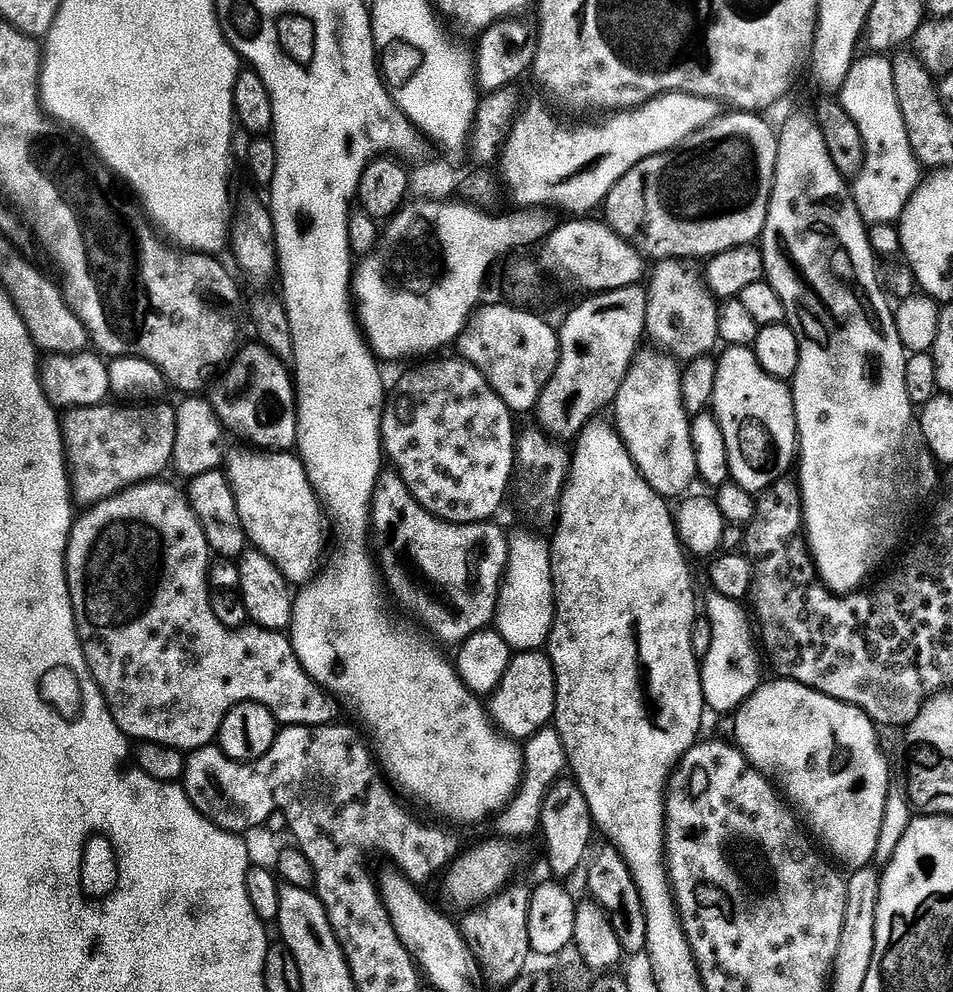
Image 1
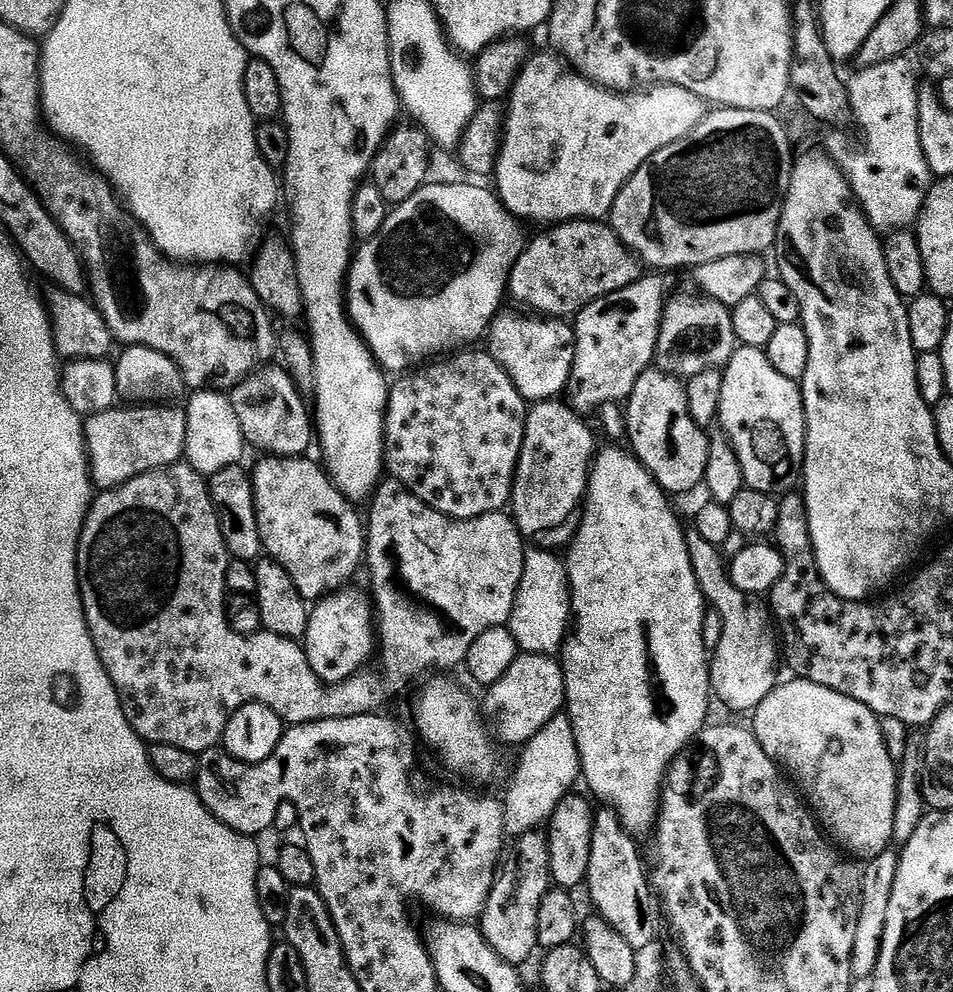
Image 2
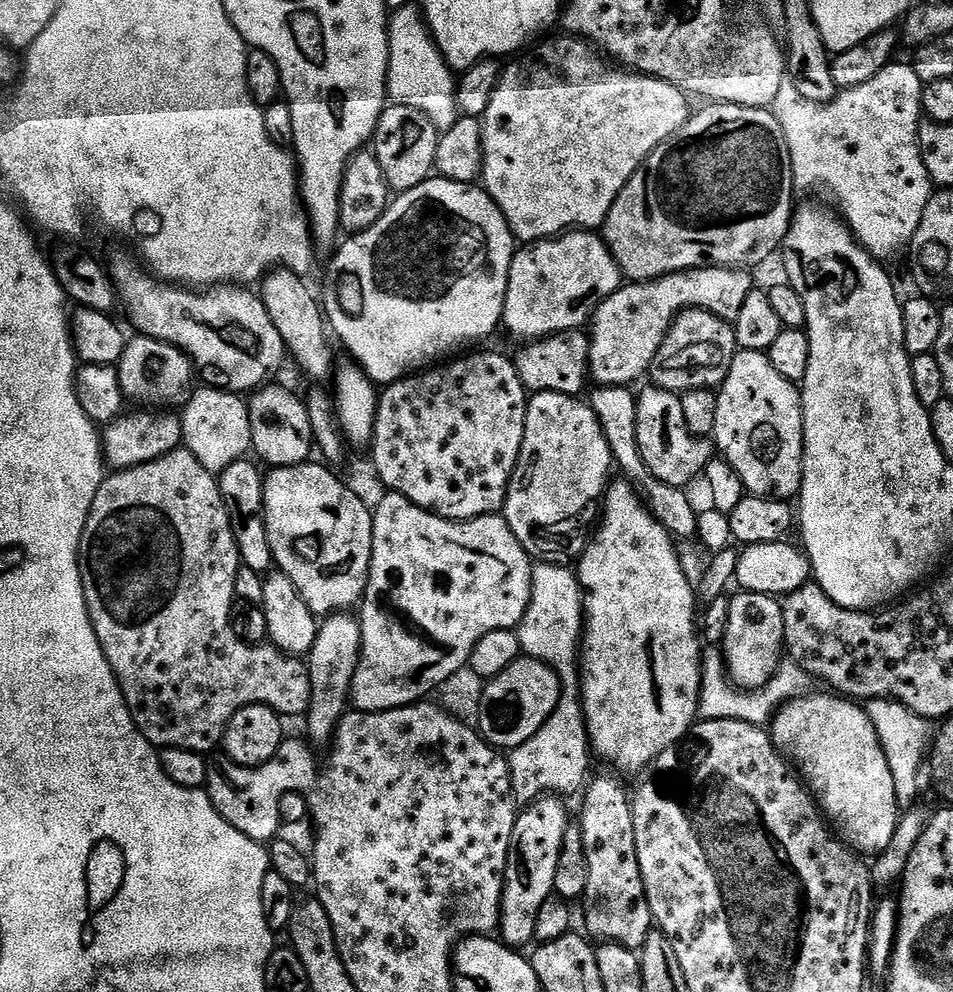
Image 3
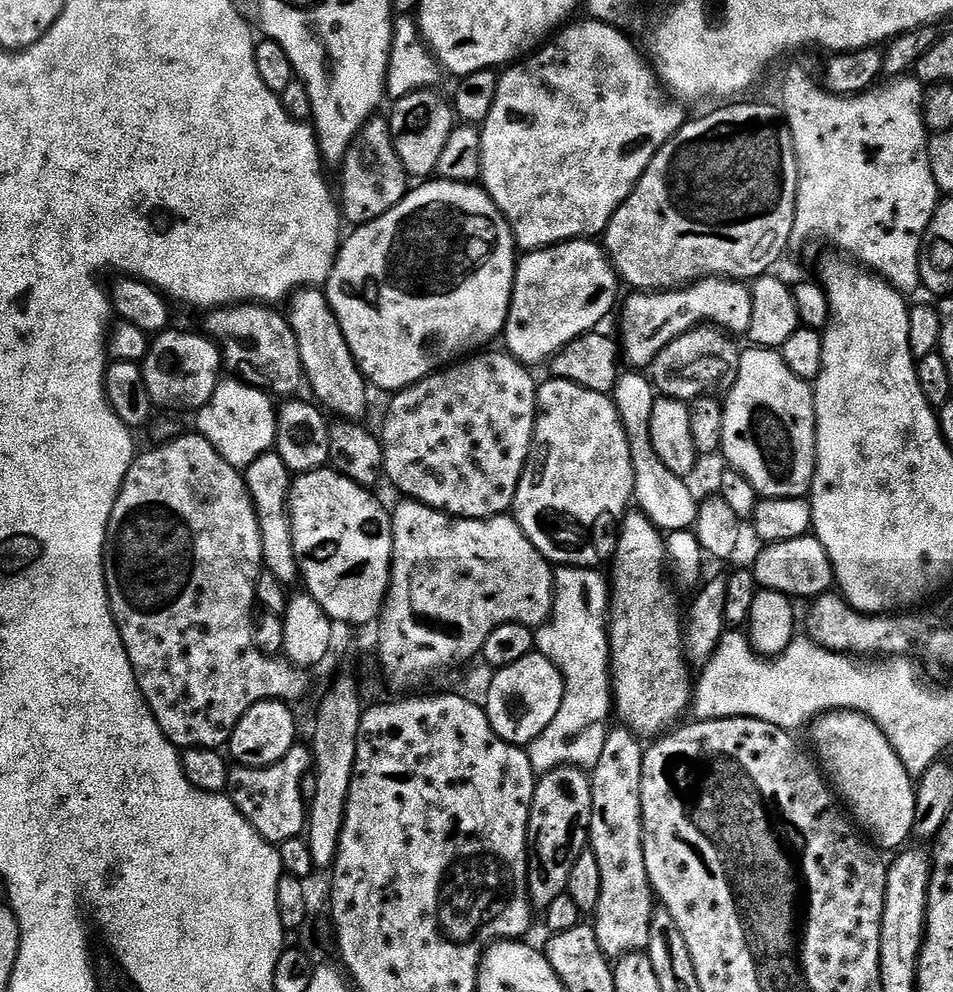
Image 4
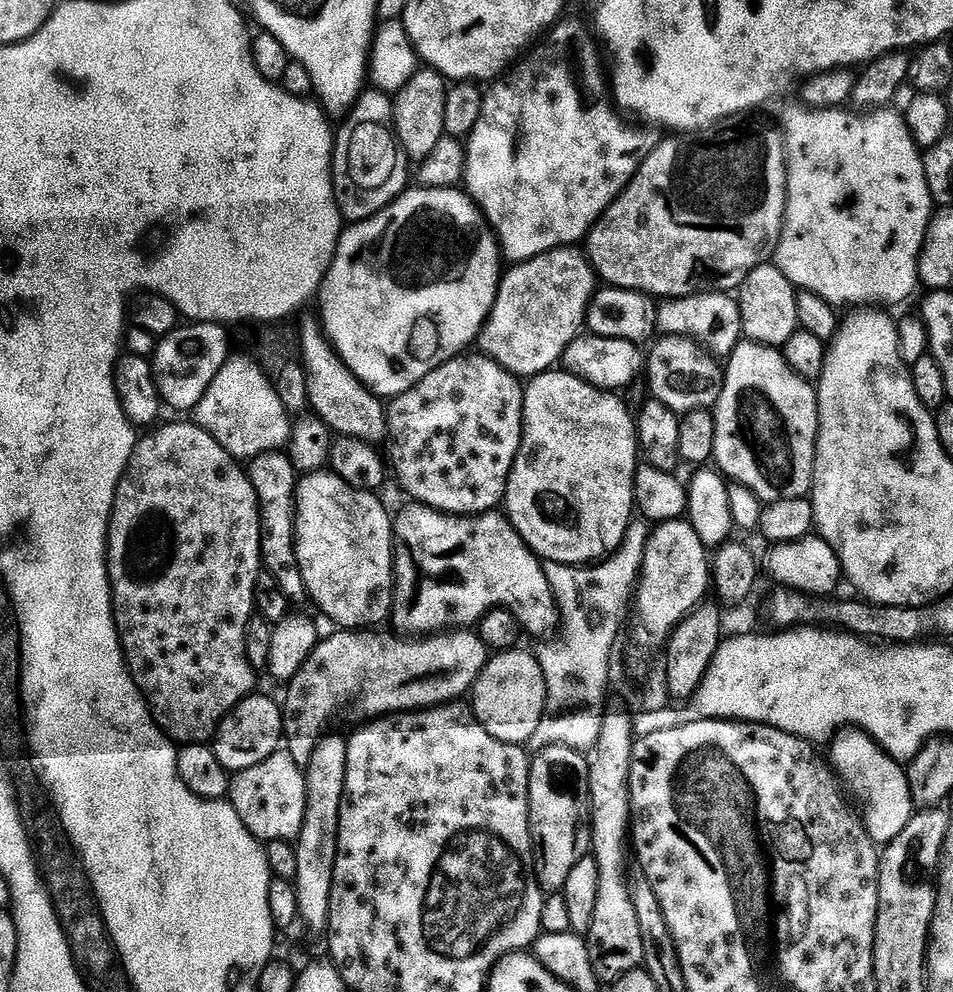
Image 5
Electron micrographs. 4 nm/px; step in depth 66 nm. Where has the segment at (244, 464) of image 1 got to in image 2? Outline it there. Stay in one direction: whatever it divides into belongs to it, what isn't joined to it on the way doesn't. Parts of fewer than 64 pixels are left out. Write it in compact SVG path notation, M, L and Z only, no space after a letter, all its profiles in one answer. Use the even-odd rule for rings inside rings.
M268 456L264 458L264 461L257 466L256 469L250 472L251 481L251 497L252 503L256 509L256 524L257 530L260 532L260 542L263 551L267 553L271 559L275 560L276 563L281 564L283 568L288 572L289 578L294 582L294 586L300 592L301 596L304 597L305 601L315 602L337 590L343 589L344 584L352 575L356 572L356 567L361 567L362 561L366 556L366 528L362 523L362 516L355 512L353 505L349 503L345 497L341 496L336 491L331 479L321 470L321 467L317 466L309 458L289 458L286 456Z

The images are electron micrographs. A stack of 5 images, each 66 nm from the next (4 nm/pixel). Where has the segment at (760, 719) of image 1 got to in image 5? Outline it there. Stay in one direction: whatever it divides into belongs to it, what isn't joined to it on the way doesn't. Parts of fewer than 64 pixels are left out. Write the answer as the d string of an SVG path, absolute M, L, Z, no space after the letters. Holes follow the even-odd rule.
M844 730L839 733L831 741L832 756L830 755L830 764L834 769L837 777L845 785L852 787L852 792L858 799L864 803L865 812L862 812L864 828L868 831L868 836L872 843L877 846L887 846L893 840L898 838L898 834L902 834L902 830L906 830L906 826L911 822L914 815L914 805L912 795L910 794L910 786L908 785L907 771L899 763L896 763L884 752L883 749L864 731Z

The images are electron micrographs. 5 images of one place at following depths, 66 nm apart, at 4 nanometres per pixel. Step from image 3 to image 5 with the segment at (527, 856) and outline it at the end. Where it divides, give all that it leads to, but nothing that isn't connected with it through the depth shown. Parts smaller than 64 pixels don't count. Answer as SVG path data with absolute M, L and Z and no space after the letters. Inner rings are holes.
M552 744L535 753L530 763L528 813L532 838L538 849L538 879L548 894L563 893L576 864L592 847L592 799L588 757L583 751Z

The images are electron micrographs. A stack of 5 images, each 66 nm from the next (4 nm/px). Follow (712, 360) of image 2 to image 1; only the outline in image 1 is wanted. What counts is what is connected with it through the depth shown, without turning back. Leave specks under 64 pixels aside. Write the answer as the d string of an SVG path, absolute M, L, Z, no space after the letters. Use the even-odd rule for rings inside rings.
M683 259L681 260L661 260L659 263L655 265L656 269L651 269L650 279L646 284L646 291L648 293L648 309L646 310L646 332L649 337L653 336L655 343L659 345L663 351L667 352L668 355L676 357L677 361L687 362L690 360L696 360L699 356L705 356L708 353L711 353L713 350L712 347L715 344L718 344L720 340L720 309L721 305L718 303L717 297L712 295L712 289L708 287L708 281L706 279L705 273L703 271L700 272L696 268L691 268L691 263L685 262Z

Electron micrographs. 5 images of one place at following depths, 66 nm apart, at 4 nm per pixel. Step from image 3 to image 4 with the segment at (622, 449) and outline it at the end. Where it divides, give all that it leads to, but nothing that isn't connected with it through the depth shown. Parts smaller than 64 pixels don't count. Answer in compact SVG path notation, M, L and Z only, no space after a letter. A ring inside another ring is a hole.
M638 370L623 371L616 379L612 397L622 418L627 441L630 442L631 465L634 466L632 493L637 509L663 533L693 529L700 504L692 498L685 479L670 471L654 453L653 440L650 438L650 415L653 414L656 391L651 379Z

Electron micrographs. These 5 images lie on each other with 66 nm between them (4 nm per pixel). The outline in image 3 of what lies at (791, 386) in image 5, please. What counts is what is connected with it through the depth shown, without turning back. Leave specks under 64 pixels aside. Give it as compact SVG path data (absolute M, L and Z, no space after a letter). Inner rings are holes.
M737 351L728 367L716 398L718 414L714 444L738 474L745 489L754 496L784 498L788 491L799 489L804 481L804 402L802 392L793 381L782 378L770 362L767 352Z

